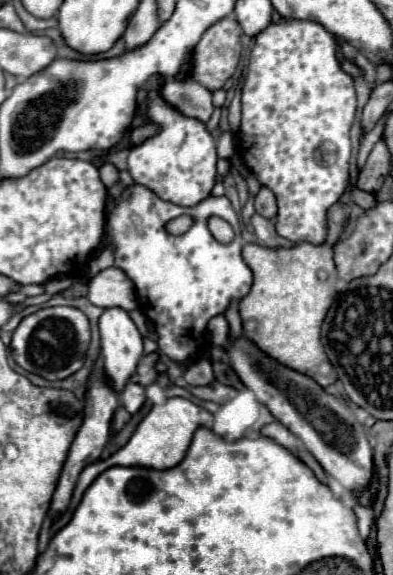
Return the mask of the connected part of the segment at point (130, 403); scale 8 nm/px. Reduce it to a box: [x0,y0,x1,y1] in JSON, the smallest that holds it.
[122,381,146,413]

